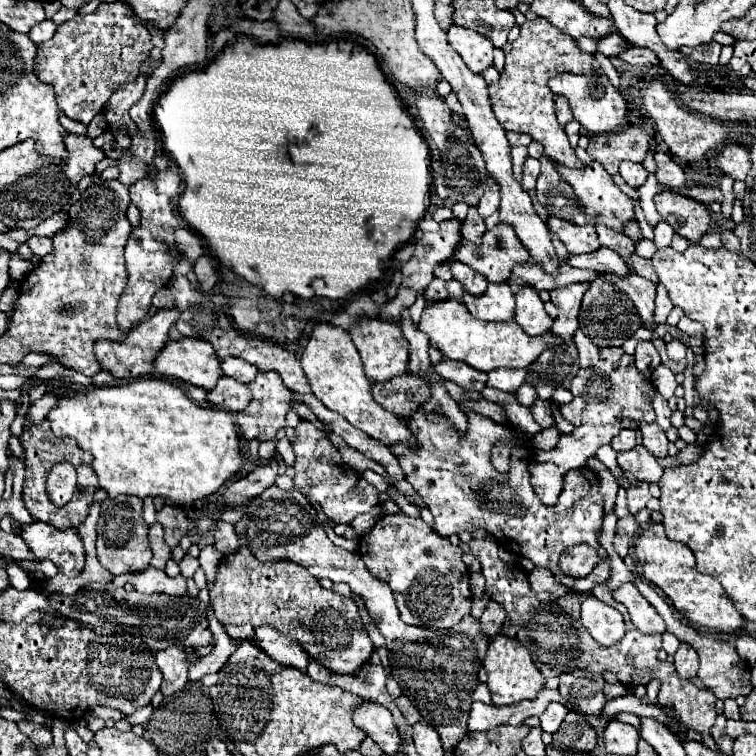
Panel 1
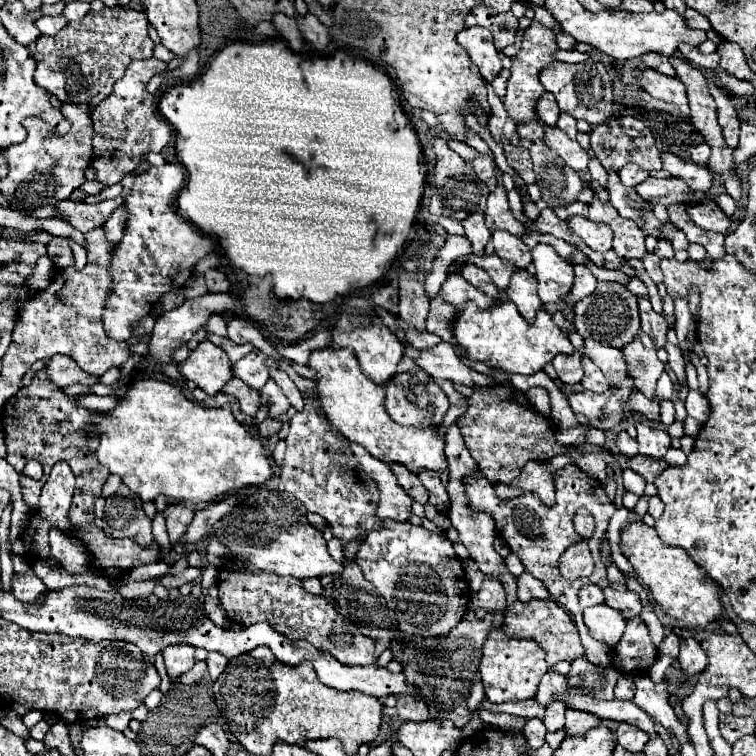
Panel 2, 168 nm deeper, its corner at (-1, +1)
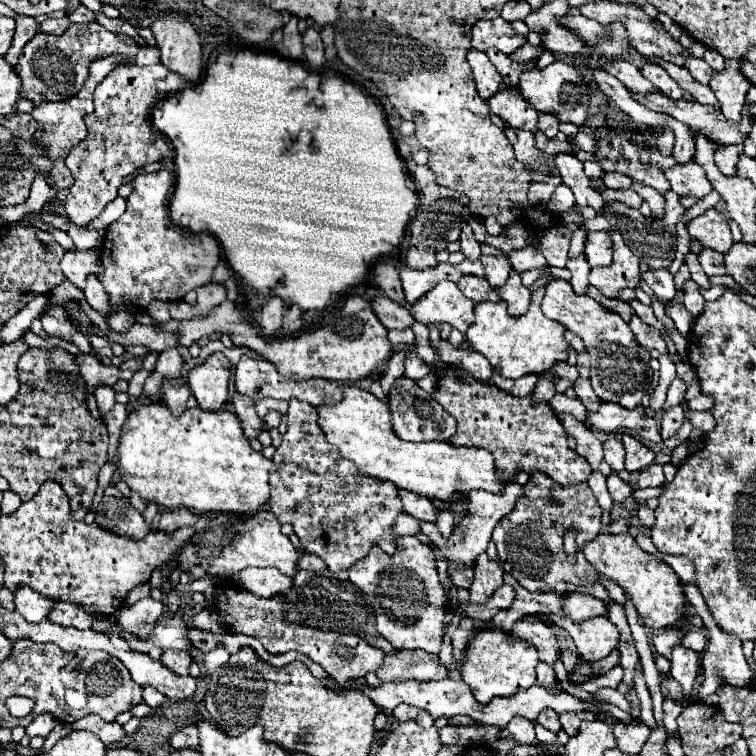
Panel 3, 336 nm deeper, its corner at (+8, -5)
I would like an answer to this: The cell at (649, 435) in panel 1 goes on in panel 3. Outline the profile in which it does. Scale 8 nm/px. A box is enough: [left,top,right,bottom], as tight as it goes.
[623,434,655,472]

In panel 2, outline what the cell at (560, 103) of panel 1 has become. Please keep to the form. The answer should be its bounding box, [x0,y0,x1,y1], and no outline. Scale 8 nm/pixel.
[536,92,560,126]

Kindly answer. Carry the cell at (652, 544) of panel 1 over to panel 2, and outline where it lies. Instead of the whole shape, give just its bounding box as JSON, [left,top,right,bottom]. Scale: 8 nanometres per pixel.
[620,522,722,626]

